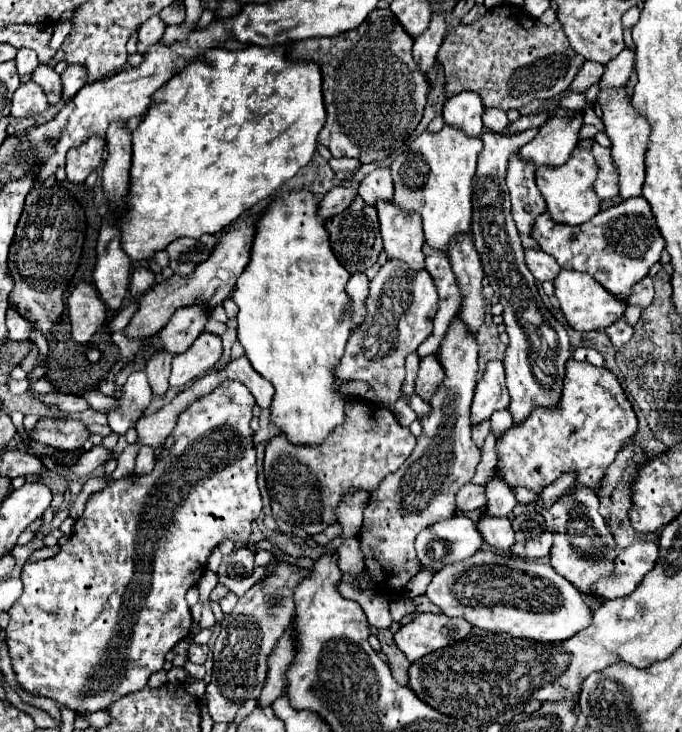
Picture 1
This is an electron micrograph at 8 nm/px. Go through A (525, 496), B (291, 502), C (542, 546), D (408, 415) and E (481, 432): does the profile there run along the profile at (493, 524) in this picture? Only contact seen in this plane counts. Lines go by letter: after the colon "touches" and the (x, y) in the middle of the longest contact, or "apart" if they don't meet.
A: apart
B: apart
C: touches (514, 536)
D: apart
E: apart

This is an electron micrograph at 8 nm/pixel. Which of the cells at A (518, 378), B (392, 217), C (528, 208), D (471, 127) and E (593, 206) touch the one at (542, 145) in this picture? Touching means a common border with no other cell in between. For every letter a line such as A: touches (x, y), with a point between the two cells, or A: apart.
A: touches (531, 139)
B: apart
C: touches (526, 160)
D: apart
E: touches (563, 163)

